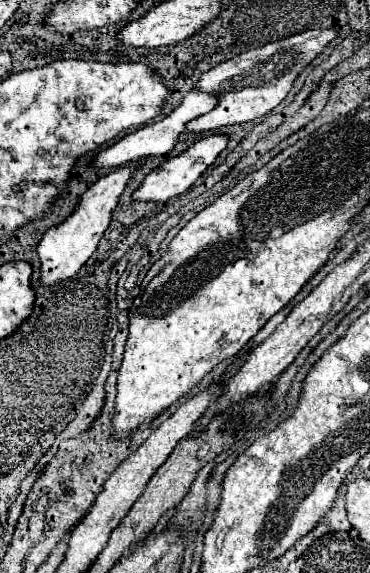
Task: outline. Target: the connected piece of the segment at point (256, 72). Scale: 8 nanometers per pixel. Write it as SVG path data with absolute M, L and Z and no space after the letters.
M337 28L305 30L289 38L283 38L279 42L271 42L261 48L247 50L227 62L217 64L215 68L211 68L201 76L195 90L203 90L203 92L215 90L217 96L221 96L221 104L213 112L199 116L197 120L191 120L187 130L207 132L229 124L243 124L271 112L285 100L285 96L293 88L293 82L305 70L305 66L309 66L337 36L339 36Z

